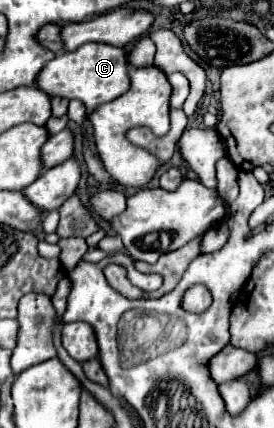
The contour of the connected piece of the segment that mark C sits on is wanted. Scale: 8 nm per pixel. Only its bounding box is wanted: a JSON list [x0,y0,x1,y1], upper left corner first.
[37,42,131,154]

